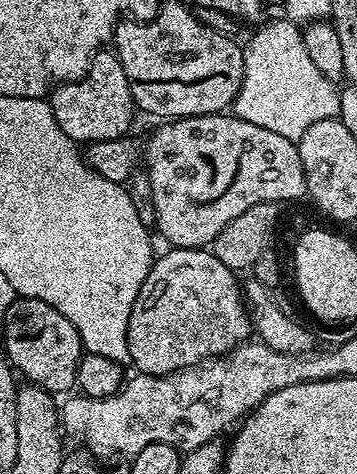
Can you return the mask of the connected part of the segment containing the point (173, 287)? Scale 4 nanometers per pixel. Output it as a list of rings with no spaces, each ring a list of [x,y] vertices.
[[[170,247],[168,251],[152,261],[149,276],[145,276],[145,284],[141,284],[137,300],[133,300],[133,312],[129,312],[130,365],[136,366],[134,369],[140,374],[172,374],[209,362],[242,346],[253,330],[241,282],[235,279],[238,278],[236,271],[221,264],[207,248]]]

